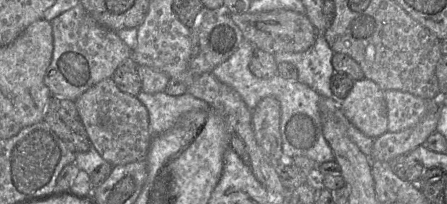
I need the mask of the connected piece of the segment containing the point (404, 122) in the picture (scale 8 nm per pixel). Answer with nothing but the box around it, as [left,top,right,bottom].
[385,90,431,132]

